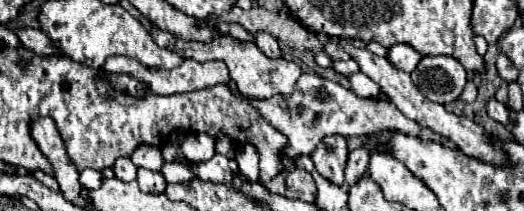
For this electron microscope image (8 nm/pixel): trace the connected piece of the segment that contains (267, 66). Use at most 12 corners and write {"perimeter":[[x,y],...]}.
{"perimeter":[[151,27],[183,59],[225,61],[237,89],[253,99],[291,95],[303,69],[267,57],[229,35],[185,41]]}

